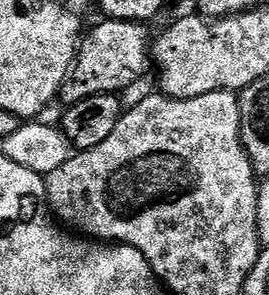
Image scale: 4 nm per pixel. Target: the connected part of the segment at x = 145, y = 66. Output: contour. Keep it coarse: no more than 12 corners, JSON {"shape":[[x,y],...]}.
{"shape":[[101,20],[61,86],[66,107],[151,70],[150,27]]}

